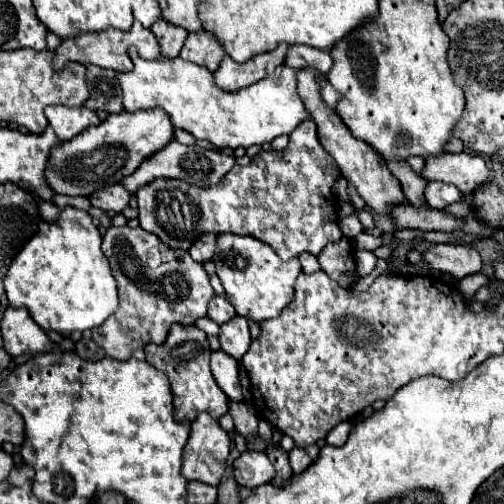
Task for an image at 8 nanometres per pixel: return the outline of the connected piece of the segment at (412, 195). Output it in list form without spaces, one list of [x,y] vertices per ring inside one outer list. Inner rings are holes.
[[[388,162],[390,172],[398,178],[402,192],[406,196],[406,200],[414,206],[426,206],[424,200],[424,188],[426,188],[426,180],[416,174],[408,162]]]

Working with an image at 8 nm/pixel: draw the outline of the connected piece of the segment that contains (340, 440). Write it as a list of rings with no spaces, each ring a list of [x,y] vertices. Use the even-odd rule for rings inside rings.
[[[342,422],[338,424],[330,434],[328,434],[328,444],[332,446],[342,446],[348,440],[348,434],[352,430],[352,422]]]

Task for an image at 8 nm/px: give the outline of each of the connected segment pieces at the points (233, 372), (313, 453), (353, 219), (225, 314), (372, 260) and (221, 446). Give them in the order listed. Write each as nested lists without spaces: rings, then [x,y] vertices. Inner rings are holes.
[[[224,350],[212,352],[210,368],[214,374],[214,380],[222,388],[222,392],[230,400],[242,400],[242,390],[240,390],[240,378],[238,378],[238,362],[226,354]]]
[[[316,444],[306,446],[306,448],[298,448],[298,446],[294,446],[294,448],[288,452],[292,470],[294,470],[296,474],[304,472],[304,470],[318,458],[318,452],[320,452],[320,448],[318,448]]]
[[[355,215],[347,216],[339,221],[344,236],[354,239],[364,232],[364,227]]]
[[[212,296],[212,302],[208,302],[208,318],[214,320],[216,324],[224,324],[230,318],[236,316],[234,306],[224,298],[224,296]]]
[[[358,248],[358,250],[356,250],[356,266],[358,266],[358,274],[368,276],[368,274],[374,270],[374,266],[376,266],[376,256],[374,256],[374,252]]]
[[[198,414],[198,418],[192,422],[192,436],[188,438],[184,450],[182,474],[186,480],[218,486],[226,470],[228,454],[230,436],[210,414]]]

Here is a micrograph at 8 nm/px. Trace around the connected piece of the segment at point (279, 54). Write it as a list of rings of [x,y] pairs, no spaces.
[[[284,42],[284,44],[276,46],[276,50],[254,56],[244,64],[236,64],[230,56],[226,56],[222,60],[220,68],[214,72],[214,84],[218,88],[224,88],[226,92],[236,92],[250,84],[256,84],[264,76],[272,74],[274,68],[284,62],[286,50],[288,50],[288,44]]]

